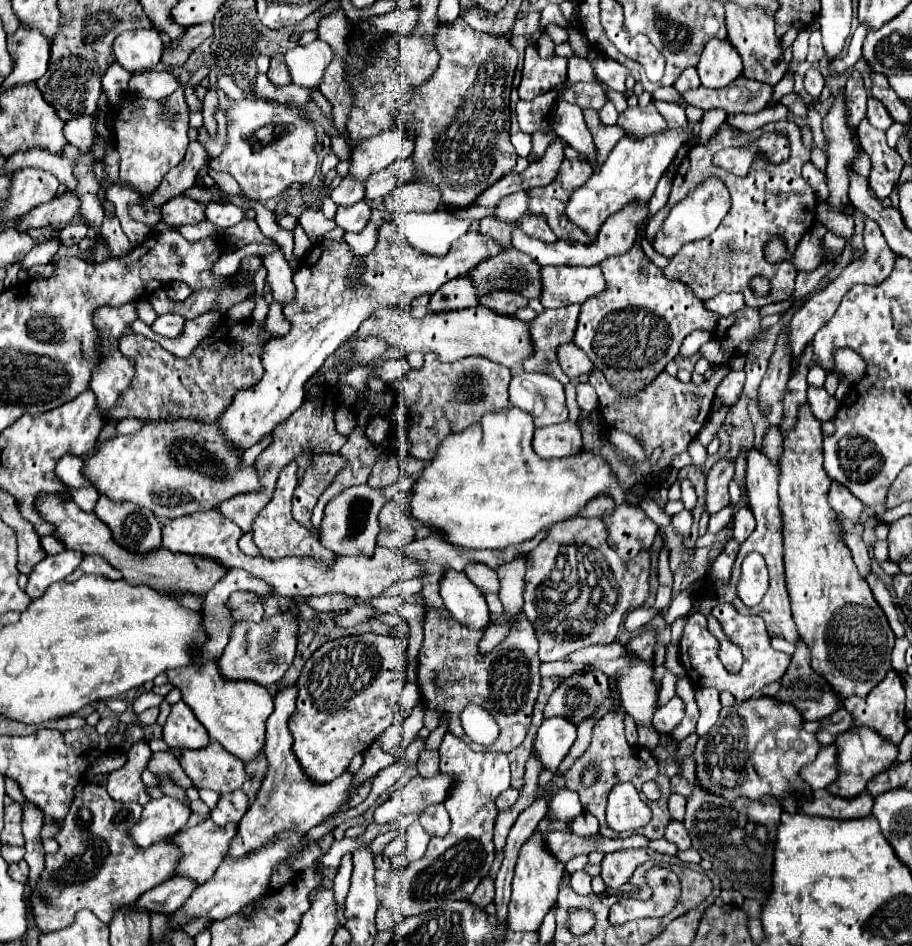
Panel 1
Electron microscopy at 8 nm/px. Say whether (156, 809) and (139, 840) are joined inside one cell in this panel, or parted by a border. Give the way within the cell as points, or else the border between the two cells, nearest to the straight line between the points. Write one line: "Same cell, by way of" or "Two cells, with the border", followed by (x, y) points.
Same cell, by way of (161, 823)

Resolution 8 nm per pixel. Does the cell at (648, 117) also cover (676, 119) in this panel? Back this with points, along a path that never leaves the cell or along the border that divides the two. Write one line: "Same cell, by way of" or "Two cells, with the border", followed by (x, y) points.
Two cells, with the border (653, 101), (653, 104), (655, 104), (657, 110), (663, 115), (663, 118), (666, 118), (668, 127), (670, 129)

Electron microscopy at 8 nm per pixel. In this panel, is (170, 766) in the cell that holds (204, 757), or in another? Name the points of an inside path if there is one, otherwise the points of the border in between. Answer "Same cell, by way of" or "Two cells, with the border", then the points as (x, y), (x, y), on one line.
Two cells, with the border (168, 751), (179, 760), (181, 768), (193, 781), (194, 785)

